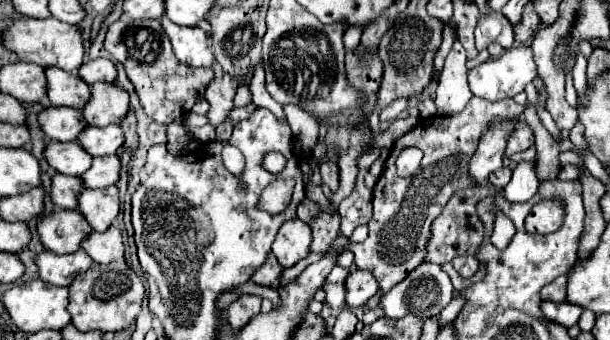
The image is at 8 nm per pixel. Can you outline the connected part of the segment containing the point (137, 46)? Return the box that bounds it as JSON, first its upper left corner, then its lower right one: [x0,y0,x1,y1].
[104,19,214,125]

